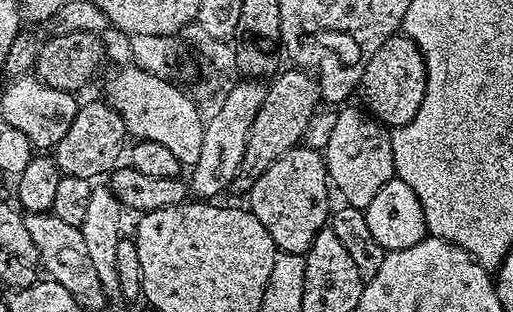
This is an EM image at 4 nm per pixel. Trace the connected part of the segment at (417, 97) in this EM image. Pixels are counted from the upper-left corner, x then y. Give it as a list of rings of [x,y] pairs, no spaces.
[[[397,34],[380,46],[368,62],[358,89],[365,109],[385,127],[398,129],[419,111],[427,90],[427,68],[422,50],[405,34]]]

